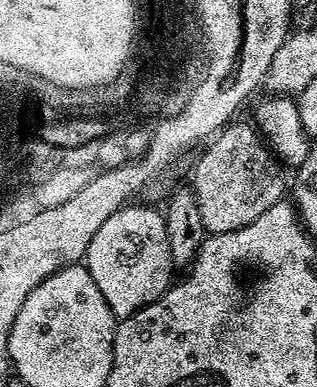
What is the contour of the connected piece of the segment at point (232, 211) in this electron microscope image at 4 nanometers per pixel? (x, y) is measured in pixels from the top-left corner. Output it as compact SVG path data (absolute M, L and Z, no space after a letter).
M229 122L207 144L209 147L201 153L190 180L198 201L198 213L202 213L202 225L205 232L213 235L250 225L250 221L262 217L270 205L281 202L286 195L285 172L260 132L251 122L236 122Z

